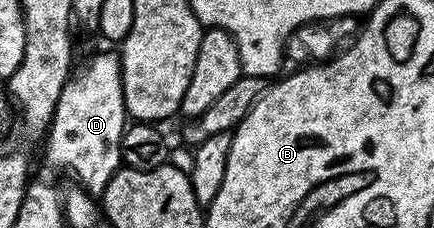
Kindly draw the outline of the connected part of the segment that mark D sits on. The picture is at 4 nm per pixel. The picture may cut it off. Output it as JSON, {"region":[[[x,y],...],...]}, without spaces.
{"region":[[[109,51],[97,55],[81,72],[70,74],[63,93],[59,93],[59,105],[49,124],[45,143],[45,159],[53,167],[70,167],[78,175],[80,186],[90,193],[101,193],[112,175],[122,166],[121,138],[127,126],[127,112],[123,101],[121,80],[121,56]]]}

